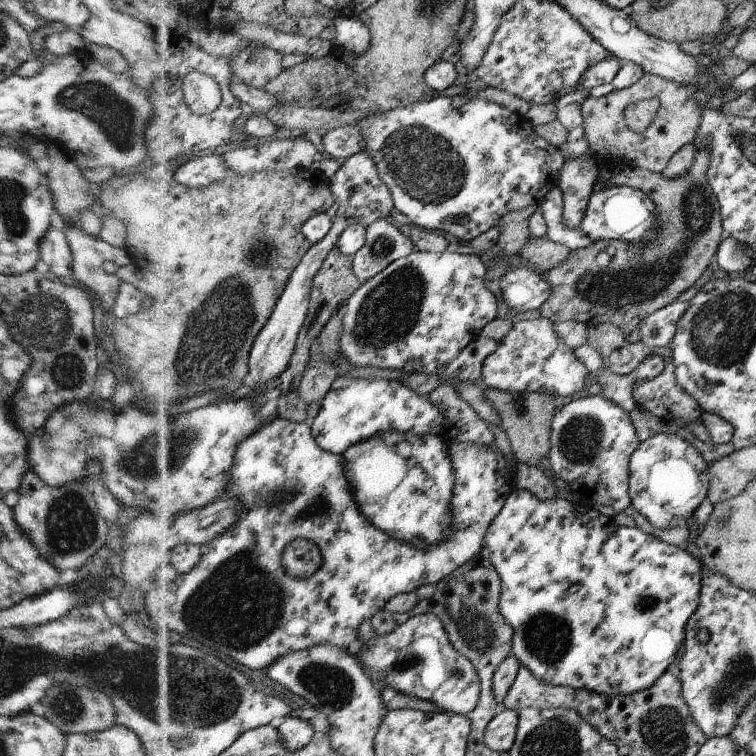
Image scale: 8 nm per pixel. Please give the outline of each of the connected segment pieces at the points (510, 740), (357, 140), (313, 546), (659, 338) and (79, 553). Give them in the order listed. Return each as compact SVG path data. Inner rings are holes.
M502 709L485 731L485 744L491 750L508 754L516 741L516 726L519 721L518 711Z
M346 126L324 132L324 146L320 154L343 163L364 150L366 142L362 130L356 126Z
M312 540L294 542L292 550L286 552L286 570L294 574L294 578L310 578L324 566L324 554L320 546Z
M672 302L665 308L650 314L638 328L641 333L640 341L648 347L670 347L677 333L678 322L689 310L689 302Z
M30 468L26 470L20 484L20 499L13 507L14 520L18 528L26 533L36 544L38 552L58 568L58 572L78 570L89 558L95 556L108 540L109 526L98 510L94 495L86 483L82 481L66 482L62 486L47 486Z

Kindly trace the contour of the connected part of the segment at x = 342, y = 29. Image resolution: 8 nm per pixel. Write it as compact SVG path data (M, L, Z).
M338 17L335 19L334 24L337 26L339 33L335 42L339 46L343 46L345 51L354 52L354 54L364 54L370 44L372 44L372 32L370 32L368 24L361 17Z

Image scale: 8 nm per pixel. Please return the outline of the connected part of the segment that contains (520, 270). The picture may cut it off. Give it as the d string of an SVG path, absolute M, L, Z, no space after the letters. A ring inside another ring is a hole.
M520 264L500 278L500 297L516 313L538 310L550 296L550 284L529 265Z

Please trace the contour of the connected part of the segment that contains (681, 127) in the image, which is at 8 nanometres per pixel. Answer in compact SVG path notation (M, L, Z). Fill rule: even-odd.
M643 74L636 84L624 89L615 89L602 98L589 97L580 106L584 140L588 142L590 158L599 163L608 158L630 158L634 165L649 172L662 173L669 166L670 159L686 144L693 144L701 129L702 94L698 86L686 86L678 82L670 82L654 74ZM658 98L661 109L654 121L644 132L634 131L625 123L625 111L636 101Z

